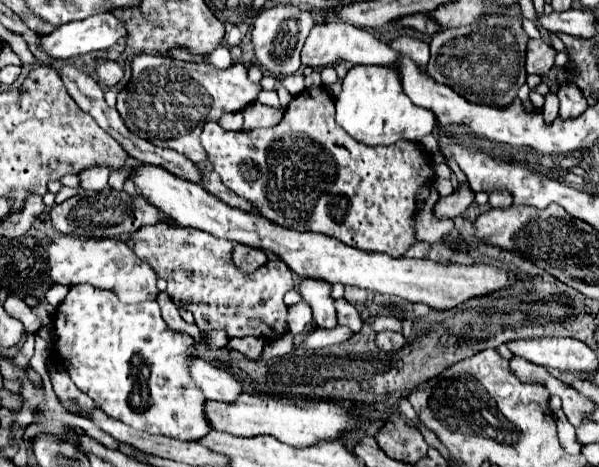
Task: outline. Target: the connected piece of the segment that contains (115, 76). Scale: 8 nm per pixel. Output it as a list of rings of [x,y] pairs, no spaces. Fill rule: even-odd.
[[[97,59],[95,61],[95,71],[97,71],[99,81],[107,87],[115,87],[123,79],[123,65],[117,63],[117,61]]]

